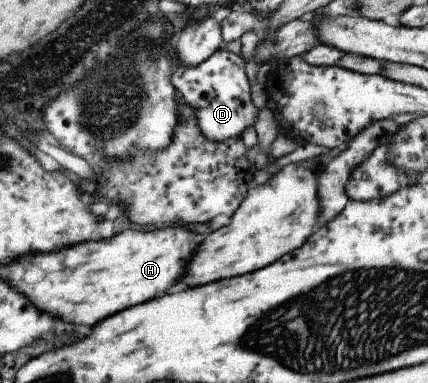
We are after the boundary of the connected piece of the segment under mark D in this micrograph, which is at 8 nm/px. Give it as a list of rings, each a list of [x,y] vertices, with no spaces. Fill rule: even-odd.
[[[221,47],[195,67],[175,67],[169,81],[177,93],[195,108],[195,115],[203,135],[211,141],[239,138],[248,125],[254,125],[259,109],[253,104],[253,88],[245,74],[245,60]]]

